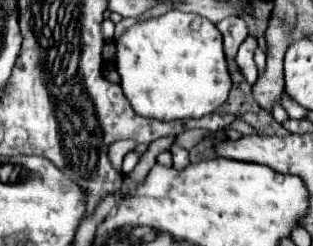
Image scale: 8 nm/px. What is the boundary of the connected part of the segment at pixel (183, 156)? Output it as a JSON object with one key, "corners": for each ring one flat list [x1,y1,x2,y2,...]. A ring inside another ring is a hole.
{"corners":[[173,147,171,149,171,155,173,155,173,167,175,169,185,169,189,165,189,153,181,147]]}

